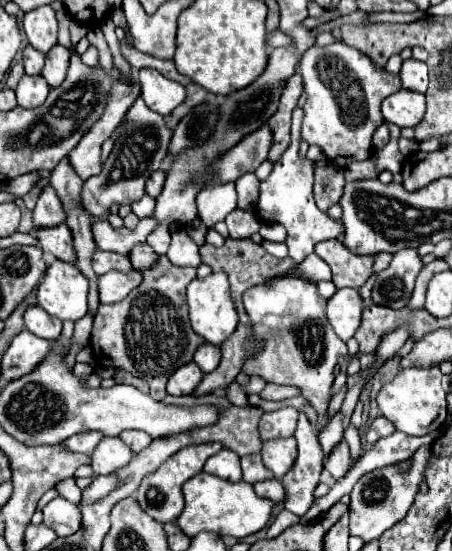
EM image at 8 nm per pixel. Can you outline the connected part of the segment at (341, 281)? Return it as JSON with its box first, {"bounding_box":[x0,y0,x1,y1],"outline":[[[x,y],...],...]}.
{"bounding_box":[315,239,375,289],"outline":[[[339,239],[321,241],[315,245],[315,253],[331,267],[335,287],[359,289],[373,273],[375,257],[357,257]]]}

